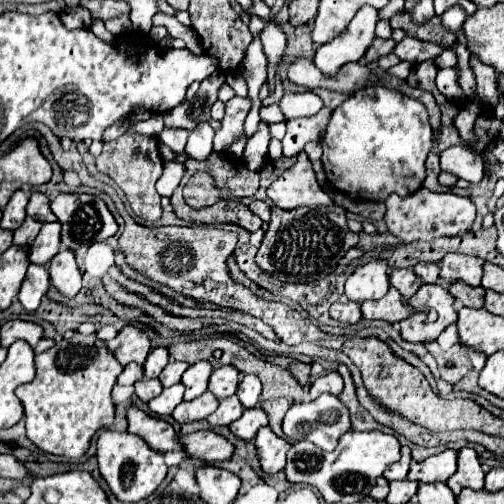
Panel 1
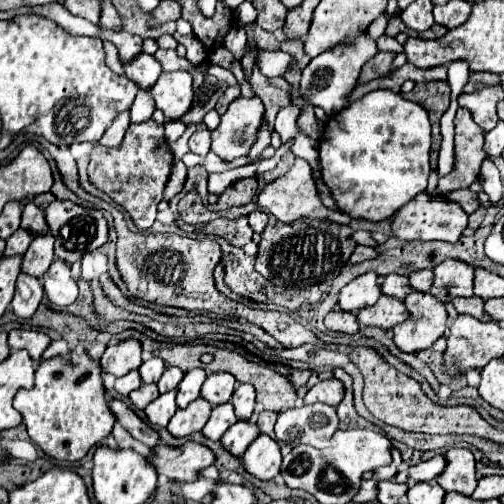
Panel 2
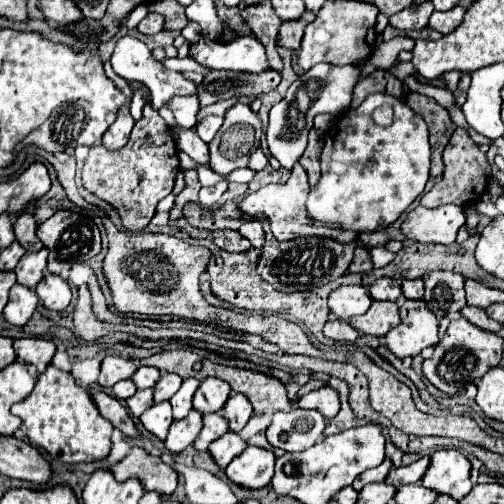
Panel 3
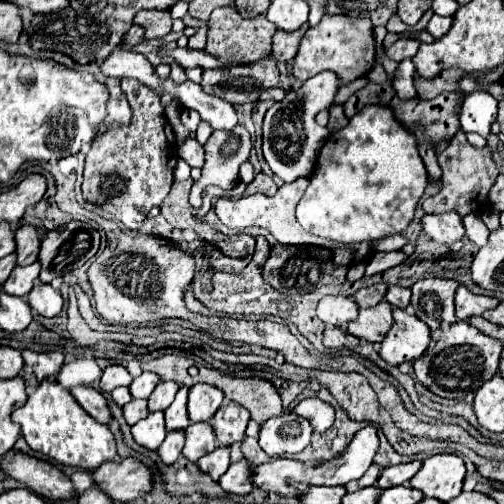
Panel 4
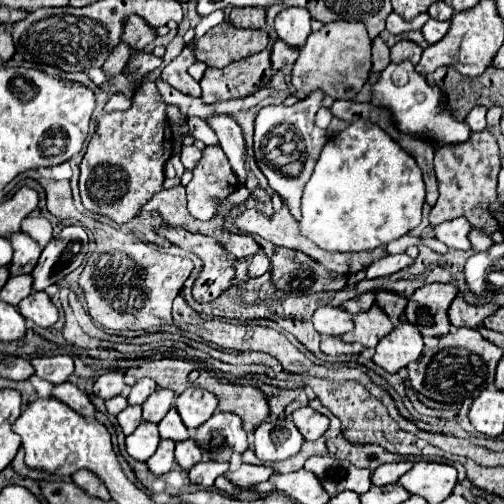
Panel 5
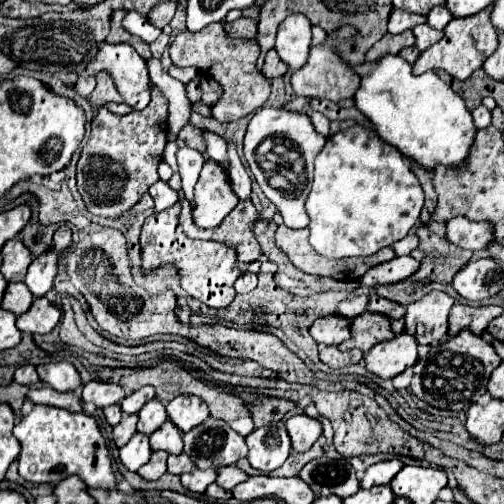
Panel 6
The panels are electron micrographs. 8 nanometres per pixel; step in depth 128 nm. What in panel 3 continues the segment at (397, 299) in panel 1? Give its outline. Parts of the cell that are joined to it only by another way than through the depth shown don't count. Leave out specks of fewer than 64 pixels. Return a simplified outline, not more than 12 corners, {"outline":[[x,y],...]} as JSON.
{"outline":[[372,302],[348,320],[370,336],[386,336],[398,322],[396,302]]}

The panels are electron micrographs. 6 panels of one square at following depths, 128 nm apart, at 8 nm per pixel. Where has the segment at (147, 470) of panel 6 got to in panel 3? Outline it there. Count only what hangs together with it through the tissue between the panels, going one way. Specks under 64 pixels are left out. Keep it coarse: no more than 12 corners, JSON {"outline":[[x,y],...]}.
{"outline":[[192,410],[170,426],[164,446],[182,452],[200,432],[202,416]]}

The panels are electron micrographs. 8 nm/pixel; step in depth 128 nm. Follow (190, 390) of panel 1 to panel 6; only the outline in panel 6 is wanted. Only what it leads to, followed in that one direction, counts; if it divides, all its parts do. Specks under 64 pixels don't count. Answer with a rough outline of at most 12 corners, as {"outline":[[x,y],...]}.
{"outline":[[168,420],[150,436],[152,452],[180,454],[182,432]]}

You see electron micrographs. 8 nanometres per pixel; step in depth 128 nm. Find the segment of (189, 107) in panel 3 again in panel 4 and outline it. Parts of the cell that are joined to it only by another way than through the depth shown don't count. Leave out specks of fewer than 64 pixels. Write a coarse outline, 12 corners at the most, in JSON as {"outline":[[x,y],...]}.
{"outline":[[184,108],[182,124],[194,134],[200,116]]}

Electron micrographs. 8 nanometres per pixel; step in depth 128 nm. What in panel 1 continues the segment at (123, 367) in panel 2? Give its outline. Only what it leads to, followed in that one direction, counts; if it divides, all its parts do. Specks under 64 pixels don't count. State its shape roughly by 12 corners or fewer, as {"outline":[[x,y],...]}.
{"outline":[[124,326],[108,342],[122,366],[144,364],[150,340],[142,330]]}

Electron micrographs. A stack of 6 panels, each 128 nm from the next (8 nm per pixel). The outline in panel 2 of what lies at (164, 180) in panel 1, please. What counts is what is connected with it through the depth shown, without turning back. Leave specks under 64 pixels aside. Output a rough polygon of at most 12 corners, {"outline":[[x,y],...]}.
{"outline":[[176,160],[164,192],[172,200],[186,182],[186,166]]}

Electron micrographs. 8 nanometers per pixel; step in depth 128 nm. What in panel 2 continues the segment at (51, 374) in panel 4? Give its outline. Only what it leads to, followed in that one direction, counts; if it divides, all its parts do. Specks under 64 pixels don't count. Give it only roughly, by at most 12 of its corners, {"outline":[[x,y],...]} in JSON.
{"outline":[[12,330],[12,350],[28,350],[34,362],[52,340],[36,330]]}

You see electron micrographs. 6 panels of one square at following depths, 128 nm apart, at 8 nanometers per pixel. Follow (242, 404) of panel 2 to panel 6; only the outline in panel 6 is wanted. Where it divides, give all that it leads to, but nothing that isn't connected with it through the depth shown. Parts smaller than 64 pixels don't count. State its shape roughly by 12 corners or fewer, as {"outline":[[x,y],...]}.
{"outline":[[208,418],[184,434],[184,454],[206,470],[246,458],[244,438]]}

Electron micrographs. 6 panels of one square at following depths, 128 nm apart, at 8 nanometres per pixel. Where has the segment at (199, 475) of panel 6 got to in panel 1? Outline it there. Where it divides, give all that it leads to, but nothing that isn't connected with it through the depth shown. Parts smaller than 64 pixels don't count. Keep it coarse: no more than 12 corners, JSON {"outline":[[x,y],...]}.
{"outline":[[262,408],[244,410],[230,424],[230,432],[242,440],[254,440],[268,426]]}

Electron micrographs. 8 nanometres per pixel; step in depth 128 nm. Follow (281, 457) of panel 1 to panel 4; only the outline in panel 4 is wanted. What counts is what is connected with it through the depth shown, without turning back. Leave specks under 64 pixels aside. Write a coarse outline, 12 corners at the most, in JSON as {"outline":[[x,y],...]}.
{"outline":[[246,460],[230,464],[218,480],[228,494],[250,494]]}

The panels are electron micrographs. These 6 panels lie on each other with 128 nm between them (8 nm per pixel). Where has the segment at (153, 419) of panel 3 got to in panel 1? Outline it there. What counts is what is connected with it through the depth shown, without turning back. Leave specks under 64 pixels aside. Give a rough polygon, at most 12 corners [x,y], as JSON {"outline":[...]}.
{"outline":[[174,384],[150,400],[156,416],[170,416],[182,402],[184,386]]}

